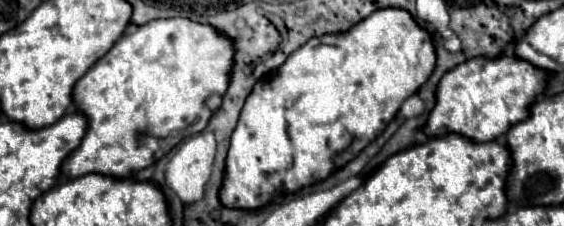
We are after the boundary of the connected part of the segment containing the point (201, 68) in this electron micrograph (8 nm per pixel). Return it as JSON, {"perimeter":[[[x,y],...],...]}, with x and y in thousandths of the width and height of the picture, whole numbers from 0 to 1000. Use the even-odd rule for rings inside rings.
{"perimeter":[[[326,75],[277,84],[216,155],[131,385],[131,456],[142,500],[156,509],[156,580],[142,650],[113,712],[110,765],[145,783],[181,765],[195,783],[230,783],[248,748],[273,730],[323,615],[355,588],[404,403],[418,252],[418,190],[376,111],[358,111]]]}

